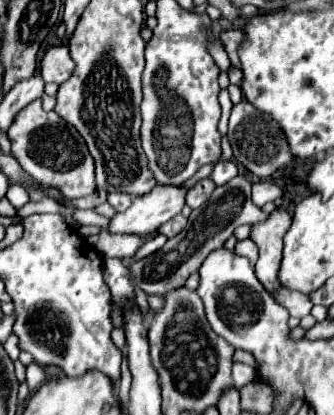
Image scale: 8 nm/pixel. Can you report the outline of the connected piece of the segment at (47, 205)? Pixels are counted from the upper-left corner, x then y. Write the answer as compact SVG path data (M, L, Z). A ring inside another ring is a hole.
M41 199L41 201L29 201L25 207L19 209L21 217L27 217L31 213L57 213L57 203L51 199Z

